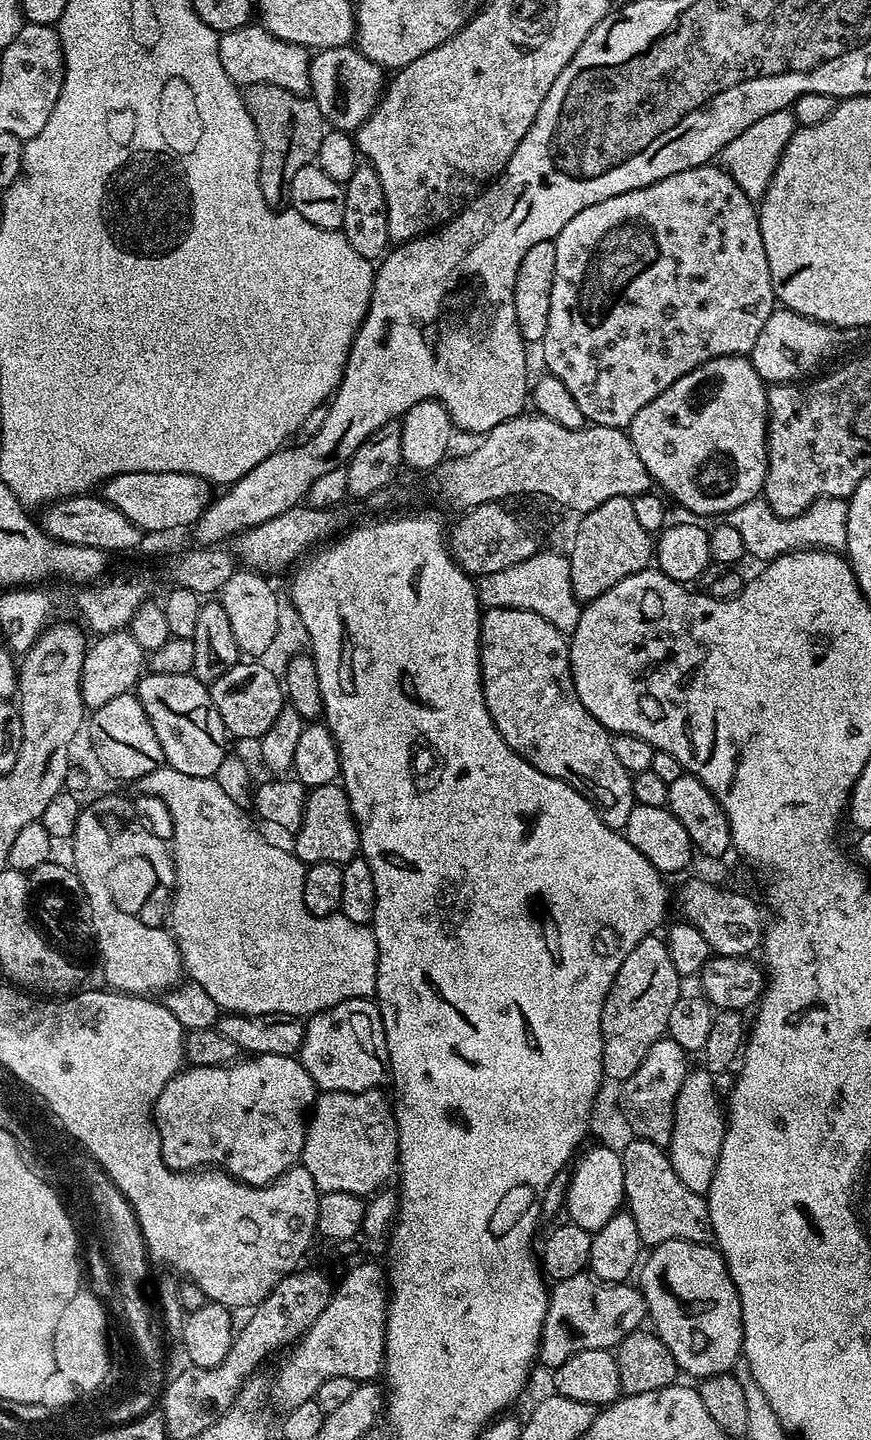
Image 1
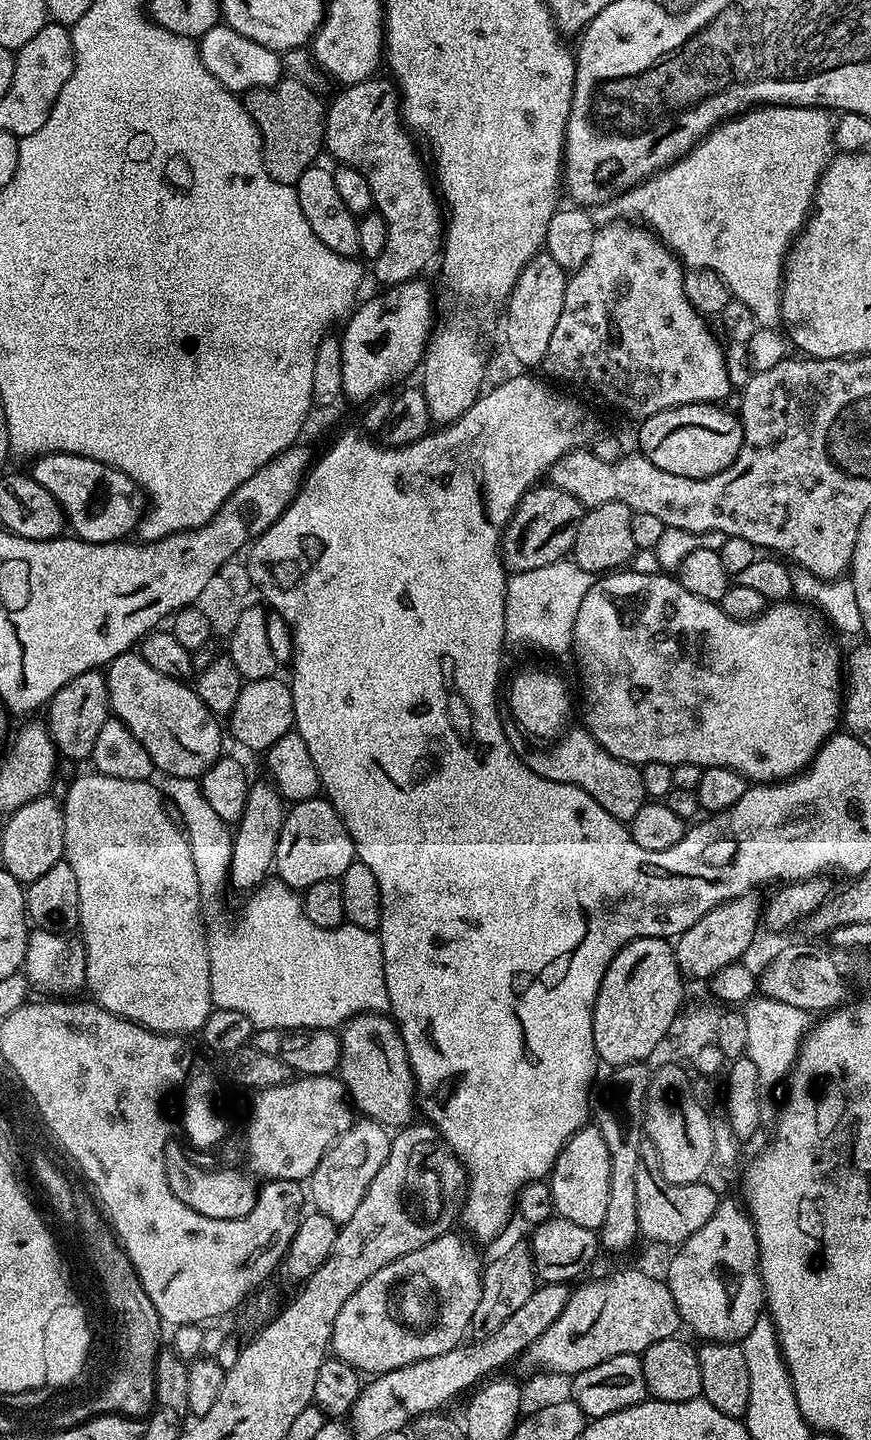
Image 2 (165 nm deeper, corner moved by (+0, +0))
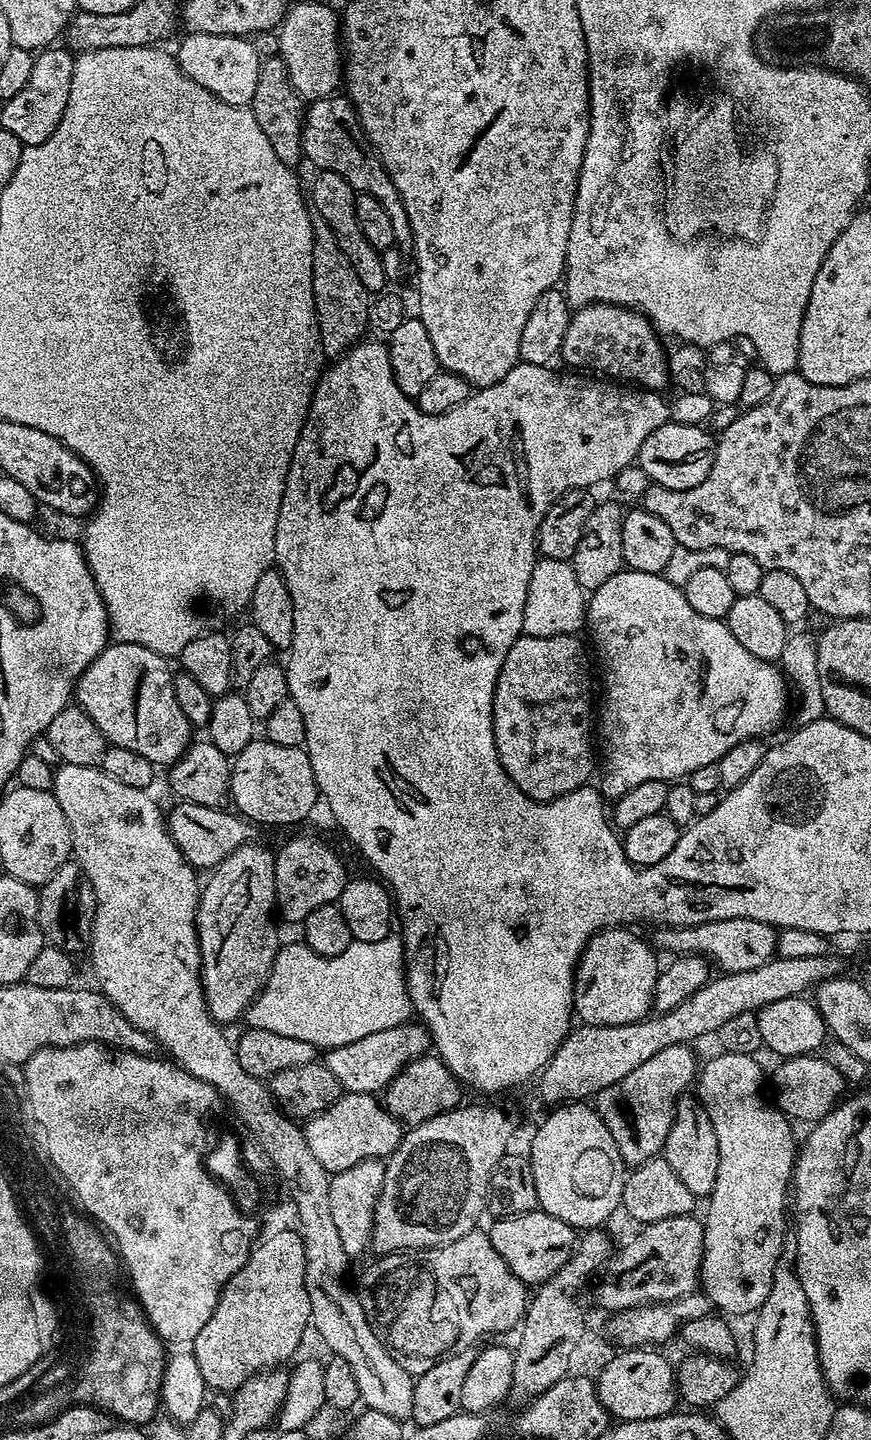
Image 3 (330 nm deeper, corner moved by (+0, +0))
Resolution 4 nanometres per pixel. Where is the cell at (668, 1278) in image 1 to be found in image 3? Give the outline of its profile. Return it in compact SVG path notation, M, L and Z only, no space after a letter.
M717 1051L717 1056L712 1056L708 1061L703 1061L702 1067L698 1072L698 1083L695 1085L694 1092L697 1092L698 1103L701 1108L706 1110L710 1118L710 1126L714 1126L714 1134L718 1134L718 1178L714 1178L714 1190L711 1196L707 1197L708 1213L702 1216L704 1226L704 1258L700 1267L700 1284L704 1295L710 1298L713 1309L721 1313L732 1316L744 1316L759 1312L762 1302L766 1302L766 1294L770 1294L770 1286L776 1278L776 1265L778 1256L784 1249L782 1240L784 1232L790 1227L790 1216L784 1211L790 1208L790 1185L794 1180L796 1171L796 1158L798 1155L798 1136L792 1133L793 1125L790 1123L783 1112L780 1111L775 1103L770 1102L769 1097L764 1097L764 1088L766 1092L766 1076L760 1073L759 1059L756 1056L747 1056L746 1054L734 1054L733 1052Z

